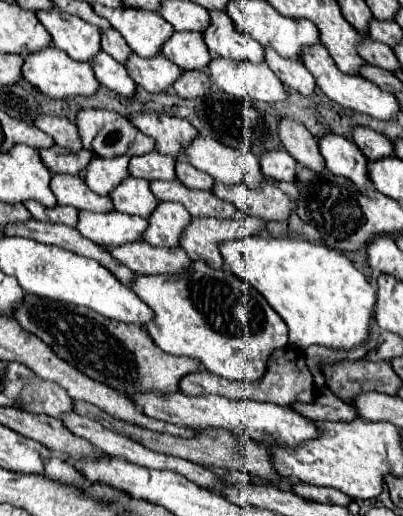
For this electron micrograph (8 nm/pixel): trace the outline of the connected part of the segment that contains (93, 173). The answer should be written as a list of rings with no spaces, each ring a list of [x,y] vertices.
[[[94,156],[84,170],[84,182],[100,196],[108,196],[128,174],[128,156],[98,158]]]

